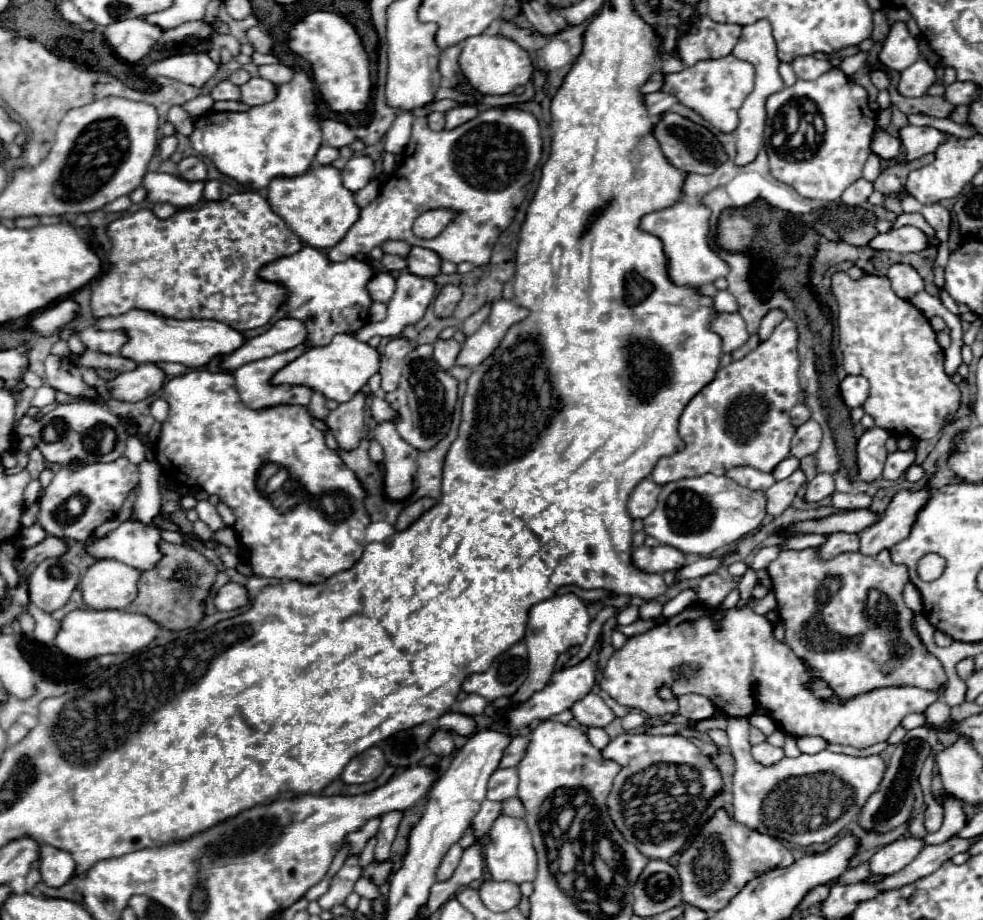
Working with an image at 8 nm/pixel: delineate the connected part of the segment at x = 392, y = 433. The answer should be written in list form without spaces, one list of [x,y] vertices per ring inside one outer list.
[[[379,423],[373,431],[375,439],[385,451],[385,493],[393,501],[403,501],[413,491],[413,477],[417,471],[417,449],[401,441],[393,423]]]

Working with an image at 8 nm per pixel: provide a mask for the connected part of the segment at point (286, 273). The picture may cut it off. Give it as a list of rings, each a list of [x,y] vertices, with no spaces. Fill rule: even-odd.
[[[305,245],[301,251],[275,259],[261,267],[259,277],[269,283],[277,283],[287,289],[287,297],[283,305],[287,307],[287,315],[299,319],[307,327],[305,345],[319,347],[329,345],[333,335],[337,333],[355,333],[359,331],[369,317],[371,297],[367,297],[367,281],[375,275],[375,269],[365,259],[347,259],[341,263],[331,263],[327,255],[319,249]]]

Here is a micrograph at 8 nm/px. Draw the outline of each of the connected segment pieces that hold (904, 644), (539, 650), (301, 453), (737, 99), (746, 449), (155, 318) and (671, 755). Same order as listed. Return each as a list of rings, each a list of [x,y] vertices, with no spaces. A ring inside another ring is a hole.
[[[805,549],[805,551],[781,551],[779,557],[775,561],[769,563],[767,567],[767,573],[771,577],[771,583],[773,583],[773,593],[775,593],[775,599],[777,599],[777,611],[779,611],[779,619],[785,627],[785,643],[793,649],[793,653],[803,659],[813,677],[815,679],[823,679],[827,683],[827,687],[833,691],[833,695],[837,697],[837,703],[839,705],[845,705],[849,699],[853,697],[859,697],[863,693],[869,693],[873,689],[879,689],[879,687],[919,687],[919,689],[937,689],[939,685],[943,685],[947,681],[945,677],[945,671],[939,663],[939,659],[935,659],[927,649],[925,645],[921,643],[921,639],[917,637],[917,633],[913,631],[913,619],[915,619],[915,613],[903,603],[903,587],[905,583],[909,581],[909,573],[907,573],[907,567],[905,565],[897,565],[891,561],[891,555],[889,551],[881,551],[879,555],[875,557],[865,557],[861,553],[843,553],[841,557],[835,557],[833,561],[817,561],[817,549]]]
[[[575,593],[555,595],[529,609],[529,621],[525,631],[525,643],[529,649],[529,677],[525,685],[521,685],[521,689],[513,695],[511,703],[527,701],[537,689],[543,689],[549,683],[549,677],[555,671],[555,661],[559,653],[565,653],[571,645],[581,645],[587,637],[589,623],[591,623],[591,617],[589,617],[587,605]]]
[[[189,371],[179,375],[161,389],[161,399],[169,403],[169,415],[163,421],[155,459],[159,465],[167,465],[179,481],[185,481],[191,487],[199,485],[207,495],[217,495],[233,509],[237,517],[233,529],[237,531],[237,539],[243,545],[241,553],[251,563],[255,577],[275,577],[299,581],[303,585],[317,585],[345,569],[351,569],[361,559],[363,549],[353,533],[361,529],[365,531],[371,523],[365,509],[367,493],[355,473],[345,467],[339,453],[325,445],[323,431],[313,427],[311,415],[305,407],[277,405],[253,411],[243,405],[235,389],[233,375],[225,371]],[[265,463],[285,467],[291,473],[291,479],[301,483],[303,495],[299,495],[299,503],[291,509],[277,509],[257,489],[257,475]]]
[[[733,53],[719,59],[703,59],[691,67],[683,67],[679,73],[667,73],[663,77],[661,91],[673,95],[681,105],[693,109],[705,121],[709,121],[719,133],[733,133],[739,125],[737,111],[745,97],[753,91],[755,69],[751,63],[737,59]]]
[[[785,319],[765,343],[741,361],[721,367],[715,379],[689,401],[679,421],[679,437],[683,439],[685,449],[663,457],[651,473],[651,481],[665,485],[701,473],[725,475],[739,465],[773,471],[779,461],[789,457],[795,433],[789,411],[797,405],[801,393],[797,369],[797,329]]]
[[[131,309],[117,317],[93,319],[93,327],[101,331],[123,329],[129,341],[123,345],[121,355],[137,361],[139,365],[157,363],[157,361],[175,361],[175,363],[183,363],[185,367],[201,367],[215,355],[227,355],[233,349],[239,349],[245,341],[241,333],[229,329],[229,325],[221,325],[219,321],[169,319],[145,309]]]
[[[621,733],[609,741],[601,755],[603,759],[611,759],[621,765],[621,771],[607,795],[609,815],[615,827],[621,831],[621,835],[649,859],[669,859],[671,855],[675,855],[691,837],[691,833],[697,829],[699,817],[705,811],[709,799],[723,789],[721,773],[711,763],[711,759],[705,757],[689,739],[681,735]]]

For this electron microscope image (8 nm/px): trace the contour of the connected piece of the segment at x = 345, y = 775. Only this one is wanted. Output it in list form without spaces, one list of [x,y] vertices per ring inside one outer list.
[[[379,747],[367,749],[363,755],[351,759],[351,763],[341,773],[343,783],[369,783],[377,779],[385,769],[385,757]]]

